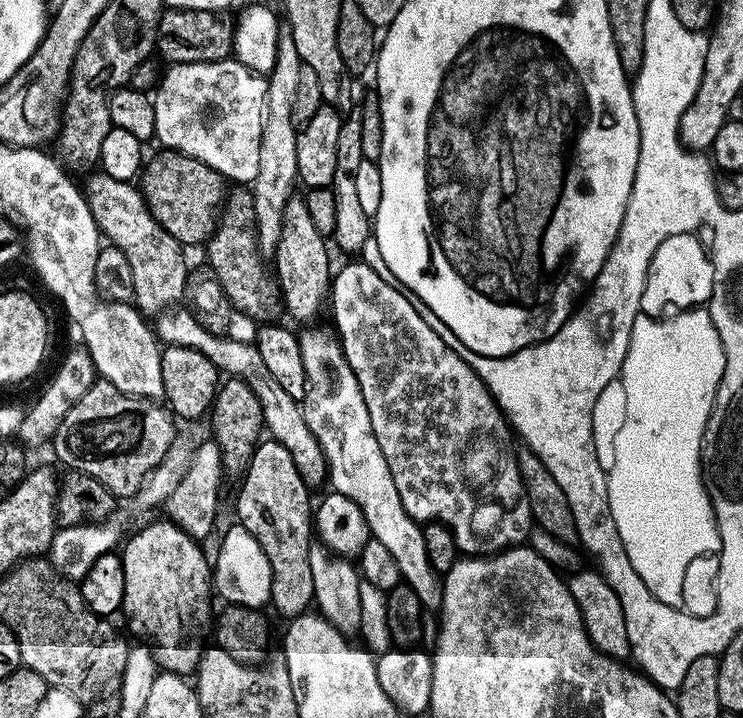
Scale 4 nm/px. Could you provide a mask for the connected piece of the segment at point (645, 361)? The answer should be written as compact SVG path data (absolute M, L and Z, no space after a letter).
M693 307L691 310L677 311L674 316L657 318L655 316L638 315L634 318L634 326L630 329L630 342L626 350L624 366L620 370L619 379L628 387L628 420L623 422L619 437L616 438L616 465L610 470L610 487L612 511L615 512L616 524L620 524L620 536L624 536L624 544L628 544L628 556L632 556L632 564L644 572L644 580L654 586L655 593L669 604L680 603L680 589L684 577L684 564L704 552L704 548L716 548L716 532L712 528L712 512L708 512L708 500L704 500L704 492L700 492L700 484L704 477L700 475L700 447L704 441L704 431L708 420L712 417L712 404L716 401L716 391L724 373L724 351L718 330L712 321L712 313L707 307Z

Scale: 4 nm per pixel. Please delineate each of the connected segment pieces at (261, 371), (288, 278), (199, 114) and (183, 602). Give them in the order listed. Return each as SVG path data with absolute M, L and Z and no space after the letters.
M184 306L163 313L156 322L154 331L165 345L190 346L206 354L206 358L210 358L210 362L214 362L221 373L248 383L262 406L267 435L290 450L290 458L294 458L294 466L298 466L298 474L302 474L302 482L306 482L309 490L316 490L320 483L323 485L327 481L328 463L322 454L322 446L318 446L314 434L310 434L310 426L306 426L303 407L294 398L290 398L290 394L286 394L286 390L274 382L274 378L270 378L270 370L266 370L262 363L262 354L258 354L255 343L243 344L240 340L232 340L231 335L215 336L202 330L202 326L198 326L192 313Z
M292 195L286 202L286 210L282 210L282 234L274 257L274 280L282 297L283 311L289 312L296 320L312 322L323 308L325 311L334 275L334 267L328 261L328 244L329 241L318 234L310 213L306 211L303 195Z
M234 58L201 64L174 64L167 70L169 72L165 76L163 73L159 77L158 87L151 97L155 139L161 140L167 151L181 152L190 158L198 158L198 162L206 162L206 166L213 168L225 181L240 186L251 185L258 178L258 150L262 146L267 79L261 73L251 72Z
M161 518L161 520L156 520L153 524L148 524L145 526L141 532L136 532L132 537L123 545L124 552L122 551L122 559L124 562L124 603L122 605L123 615L128 615L128 624L133 628L134 631L140 635L140 638L148 638L144 636L152 636L151 643L154 645L154 655L156 657L157 665L163 671L166 672L176 672L178 675L187 677L189 674L195 673L196 667L199 665L200 656L202 653L201 645L196 645L192 640L184 640L183 632L184 632L184 623L187 622L188 619L192 616L192 611L195 610L196 607L199 606L200 603L203 602L204 599L208 596L208 588L210 592L210 560L204 557L204 552L201 545L196 541L194 537L190 534L186 534L183 532L181 528L177 526L177 524L172 523L171 520L167 518Z

